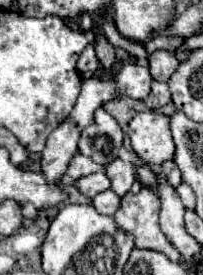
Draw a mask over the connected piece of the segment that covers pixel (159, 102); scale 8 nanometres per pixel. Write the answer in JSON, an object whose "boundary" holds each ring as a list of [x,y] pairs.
{"boundary":[[[153,80],[153,82],[151,82],[151,94],[145,98],[145,104],[147,104],[151,110],[157,110],[157,108],[165,106],[167,102],[171,102],[169,86],[167,86],[165,82]]]}

